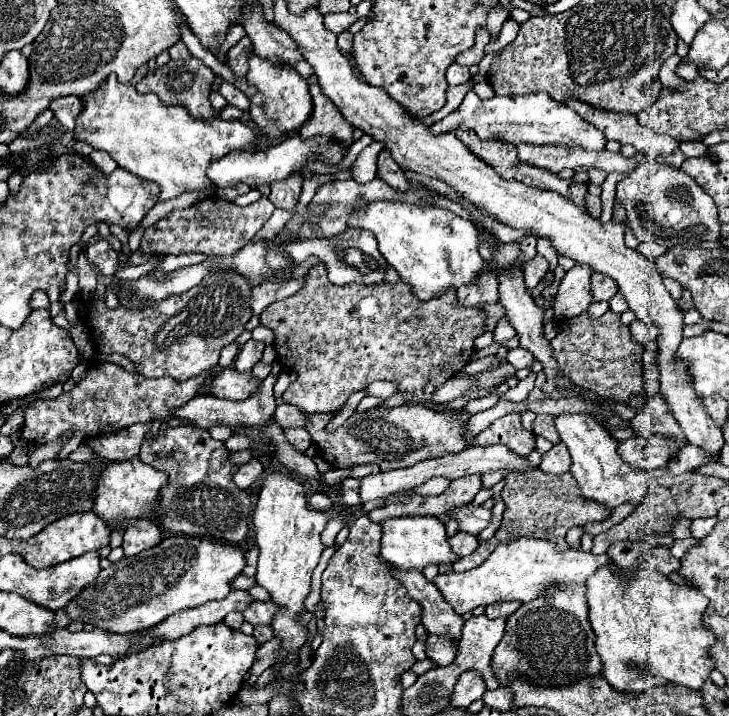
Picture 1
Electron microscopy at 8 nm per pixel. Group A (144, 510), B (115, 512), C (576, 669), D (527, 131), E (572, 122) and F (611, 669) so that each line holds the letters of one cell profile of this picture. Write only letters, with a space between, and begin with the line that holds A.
A B
C
D E
F

